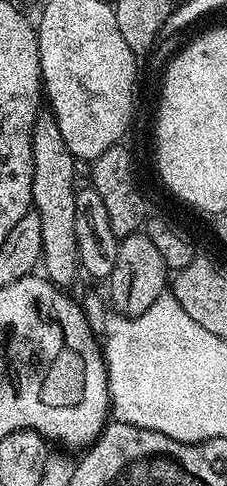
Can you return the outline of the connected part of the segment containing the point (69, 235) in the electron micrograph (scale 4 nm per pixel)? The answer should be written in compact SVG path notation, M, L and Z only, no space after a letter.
M38 114L37 124L33 130L33 207L42 221L41 259L44 274L50 283L62 285L69 283L79 275L79 222L77 223L77 167L71 149L67 149L67 141L63 141L63 133L59 133L59 125L53 120L52 114Z

